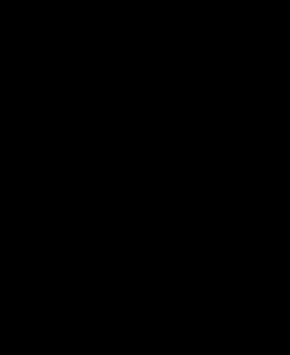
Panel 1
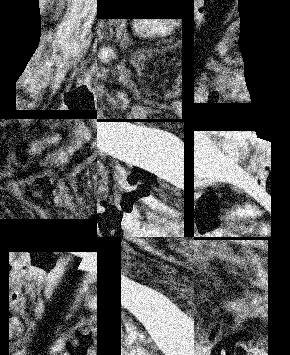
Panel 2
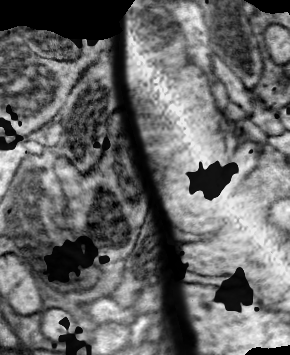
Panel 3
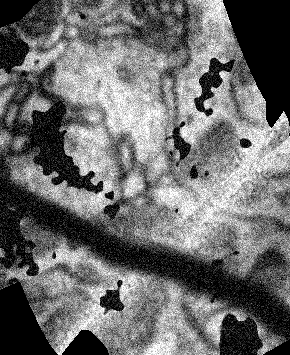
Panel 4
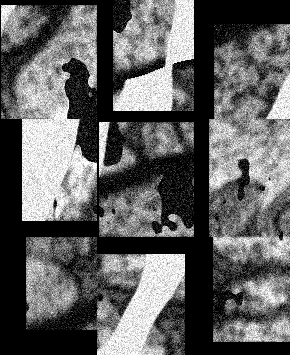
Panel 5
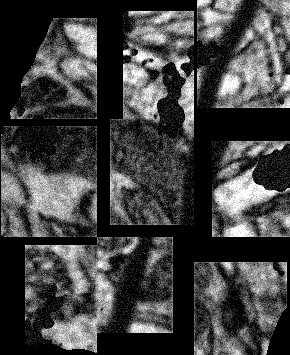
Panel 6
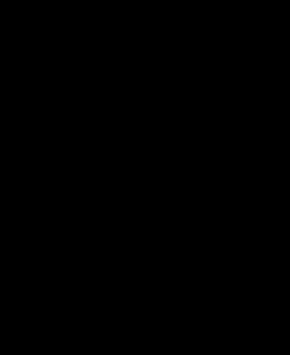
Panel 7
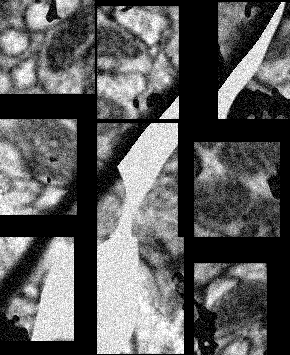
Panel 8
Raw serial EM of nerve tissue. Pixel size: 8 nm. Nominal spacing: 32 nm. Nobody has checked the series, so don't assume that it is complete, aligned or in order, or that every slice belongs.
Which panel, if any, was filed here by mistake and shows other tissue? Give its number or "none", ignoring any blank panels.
5

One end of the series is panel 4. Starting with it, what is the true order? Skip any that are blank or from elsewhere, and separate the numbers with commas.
4, 8, 3, 2, 6

